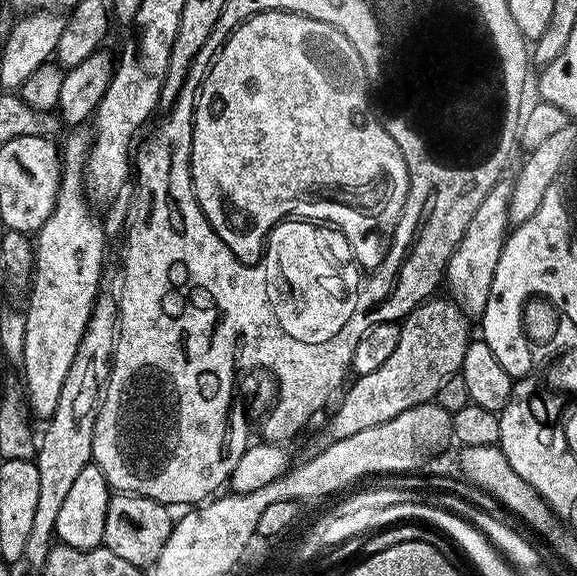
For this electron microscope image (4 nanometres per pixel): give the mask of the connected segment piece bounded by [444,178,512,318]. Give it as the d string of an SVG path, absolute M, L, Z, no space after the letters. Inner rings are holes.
M501 178L492 185L490 194L482 198L482 206L474 210L474 218L466 225L466 234L462 234L462 242L450 254L450 262L444 271L447 295L457 304L469 318L479 318L486 310L486 298L490 298L490 282L494 282L494 270L498 270L498 258L502 258L504 240L510 231L508 223L508 207L512 193L512 180Z

